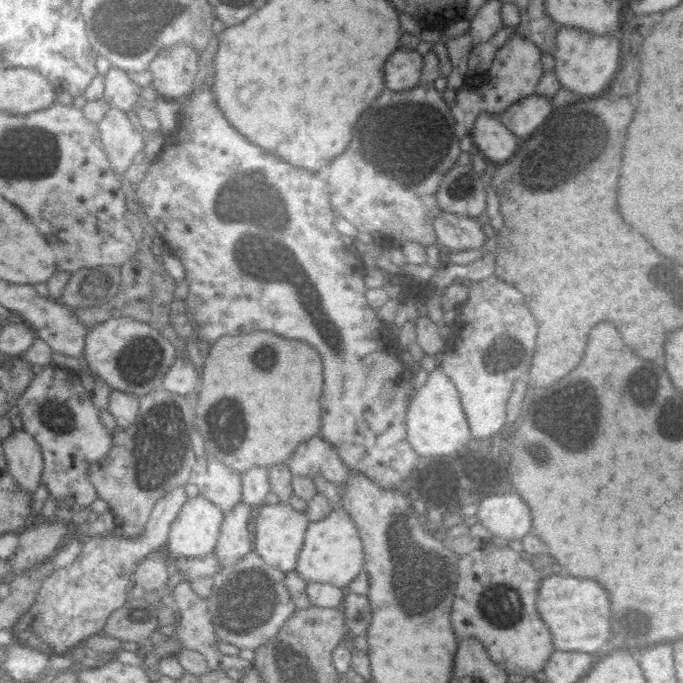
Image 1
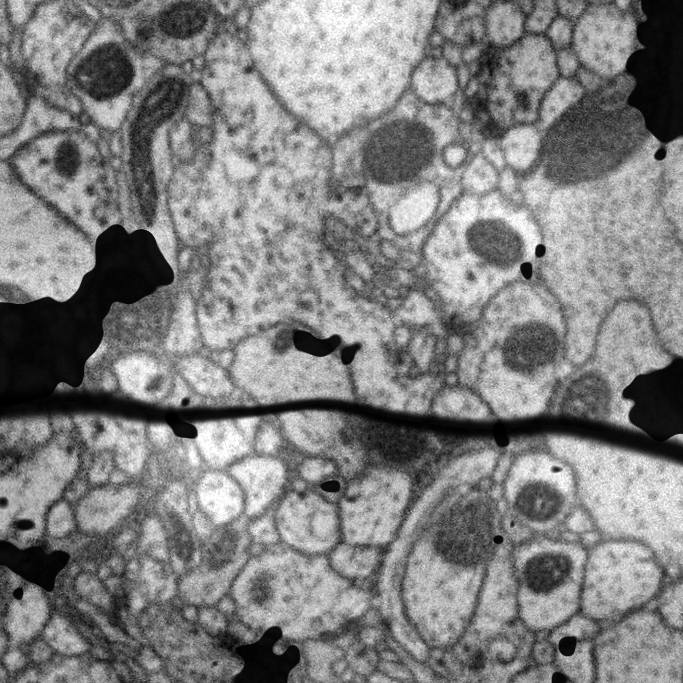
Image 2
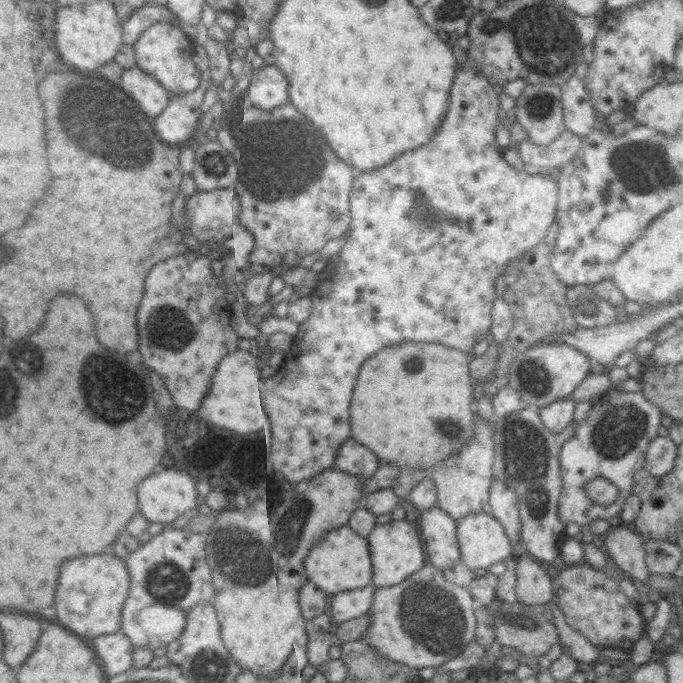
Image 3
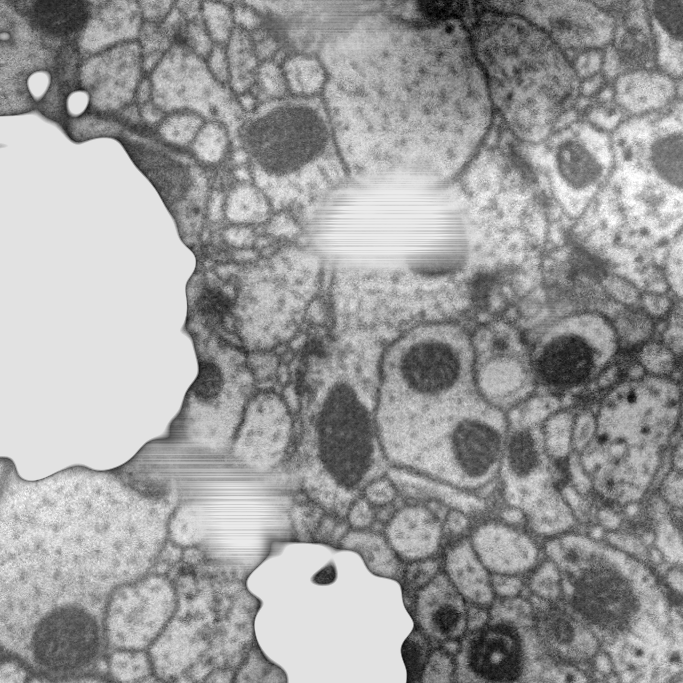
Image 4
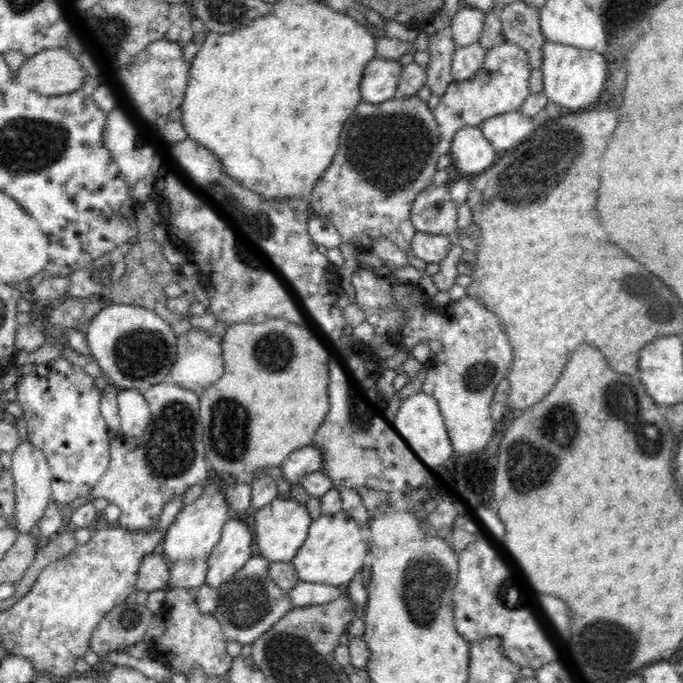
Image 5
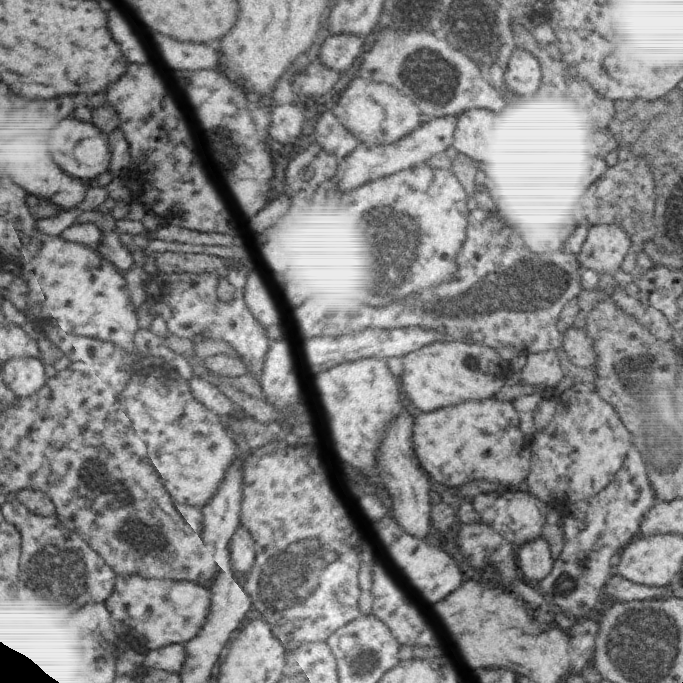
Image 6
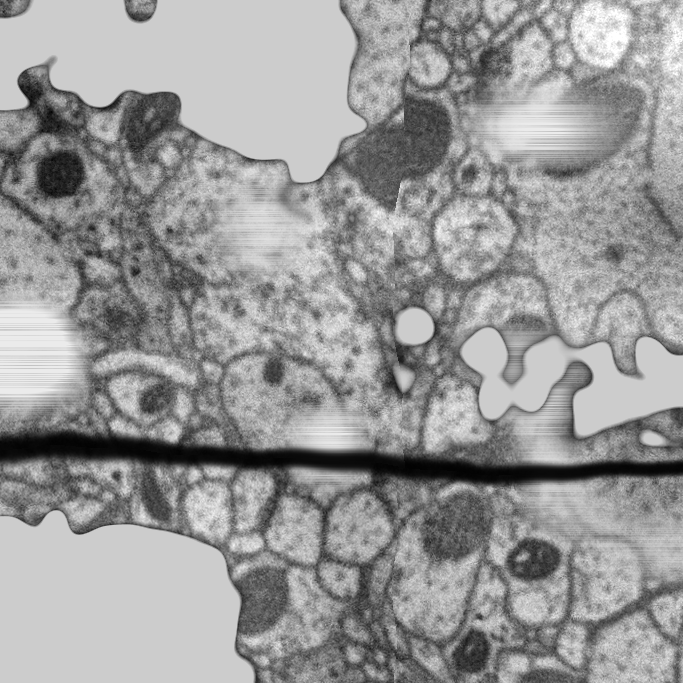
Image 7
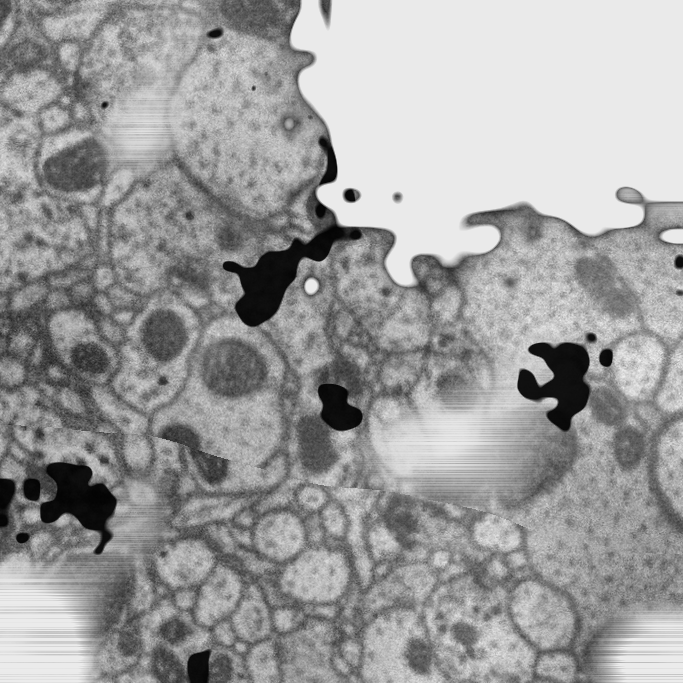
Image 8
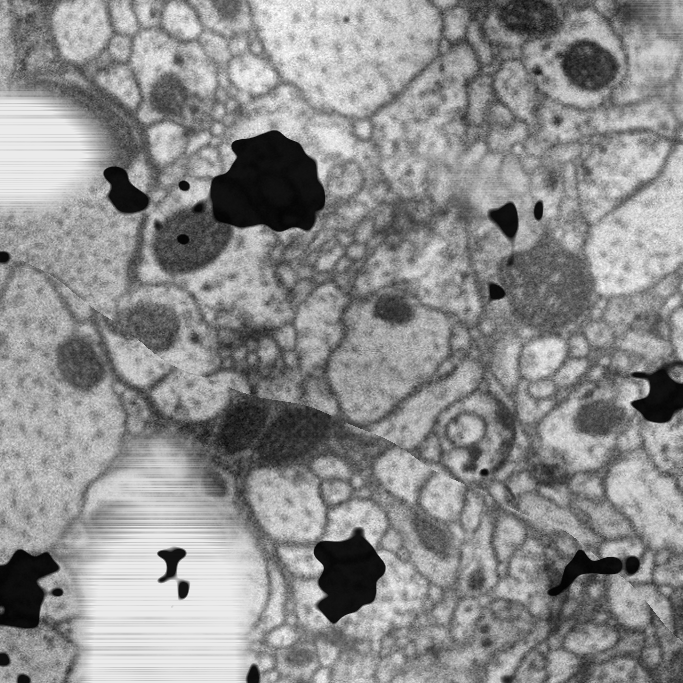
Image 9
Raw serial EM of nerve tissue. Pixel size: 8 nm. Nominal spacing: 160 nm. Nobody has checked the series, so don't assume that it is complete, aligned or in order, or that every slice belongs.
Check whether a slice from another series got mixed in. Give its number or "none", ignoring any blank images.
6

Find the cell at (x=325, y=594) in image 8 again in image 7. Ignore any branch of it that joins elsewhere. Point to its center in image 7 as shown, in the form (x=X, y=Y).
(x=358, y=527)

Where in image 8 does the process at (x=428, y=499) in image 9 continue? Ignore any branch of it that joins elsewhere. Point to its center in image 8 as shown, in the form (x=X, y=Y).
(x=187, y=563)

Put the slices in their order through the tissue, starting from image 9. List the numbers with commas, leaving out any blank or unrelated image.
9, 2, 7, 3, 1, 5, 4, 8

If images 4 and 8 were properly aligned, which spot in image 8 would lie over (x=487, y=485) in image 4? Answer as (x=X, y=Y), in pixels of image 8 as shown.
(x=209, y=488)

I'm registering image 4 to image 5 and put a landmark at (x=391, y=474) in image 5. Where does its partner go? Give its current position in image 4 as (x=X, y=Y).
(x=300, y=480)

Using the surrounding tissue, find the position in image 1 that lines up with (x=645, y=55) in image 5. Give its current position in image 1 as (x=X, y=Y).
(x=650, y=51)

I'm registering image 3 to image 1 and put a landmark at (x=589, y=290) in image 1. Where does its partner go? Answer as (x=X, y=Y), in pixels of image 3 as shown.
(x=92, y=273)

